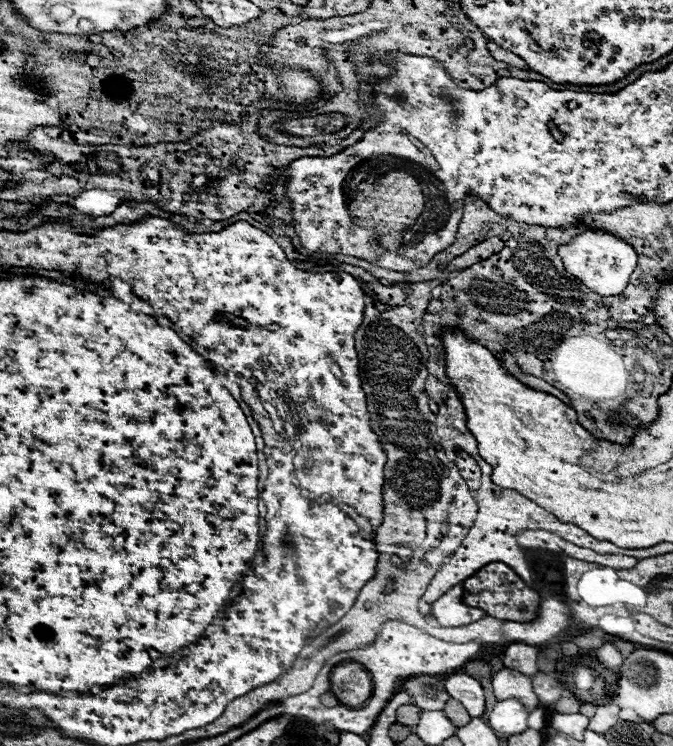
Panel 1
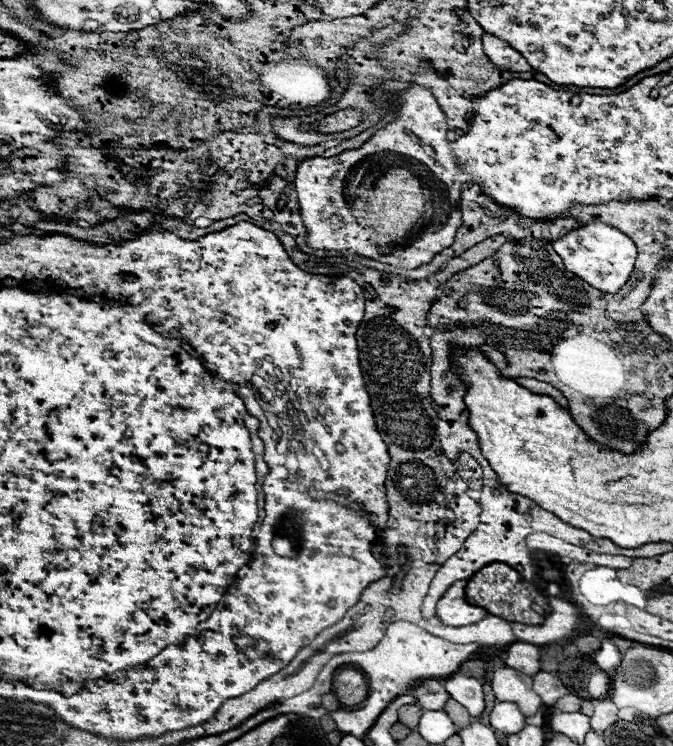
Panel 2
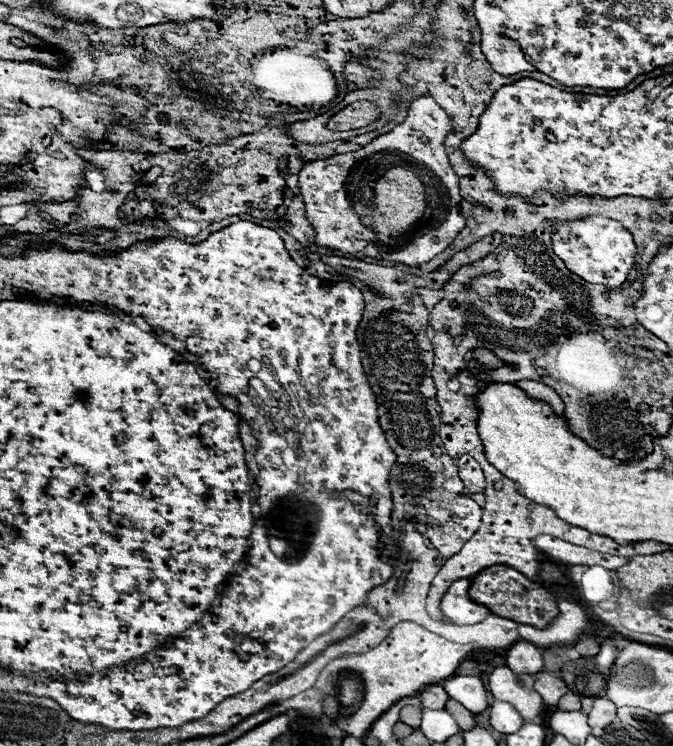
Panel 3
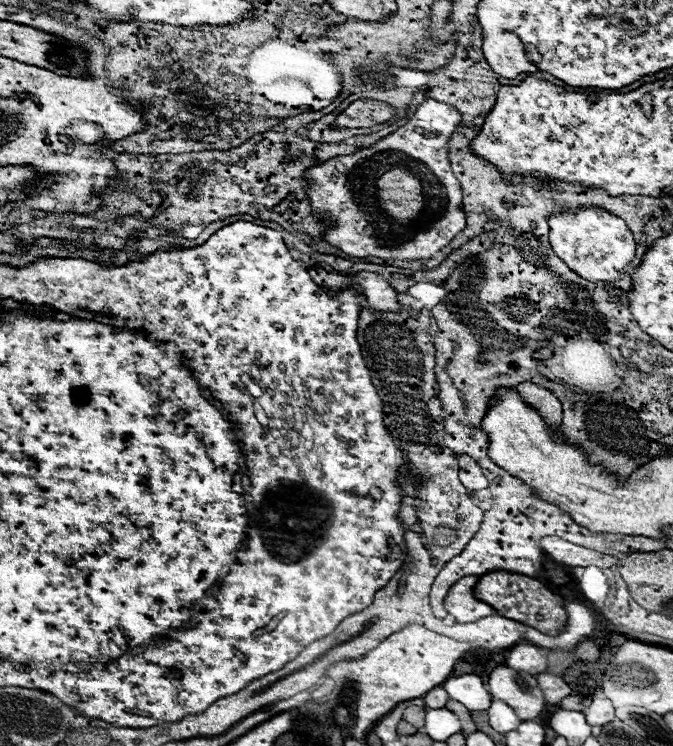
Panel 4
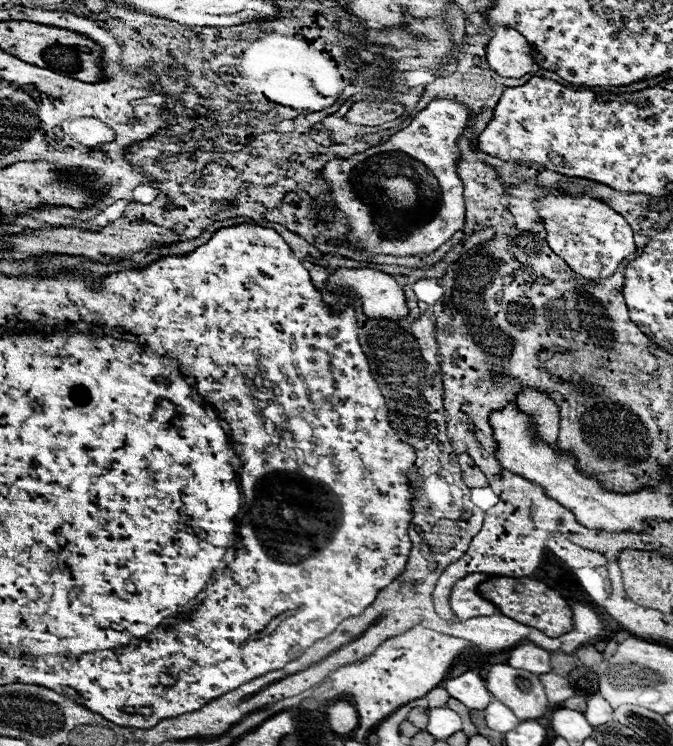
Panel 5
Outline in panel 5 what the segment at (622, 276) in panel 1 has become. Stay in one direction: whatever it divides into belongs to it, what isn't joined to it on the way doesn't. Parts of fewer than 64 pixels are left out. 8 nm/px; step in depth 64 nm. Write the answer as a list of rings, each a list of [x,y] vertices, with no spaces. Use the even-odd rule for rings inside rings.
[[[544,196],[536,200],[536,208],[546,224],[546,240],[550,248],[562,260],[566,260],[566,264],[574,272],[588,280],[612,276],[620,262],[632,258],[632,254],[636,252],[632,228],[618,212],[610,210],[610,206],[606,206],[604,202],[586,196]]]

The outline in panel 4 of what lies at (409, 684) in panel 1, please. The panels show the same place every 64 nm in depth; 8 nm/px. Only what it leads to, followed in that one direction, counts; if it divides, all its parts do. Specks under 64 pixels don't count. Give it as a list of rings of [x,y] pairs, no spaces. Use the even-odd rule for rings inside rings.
[[[436,686],[424,696],[424,702],[426,702],[426,708],[444,708],[448,702],[448,694],[446,690],[442,690],[442,686]]]

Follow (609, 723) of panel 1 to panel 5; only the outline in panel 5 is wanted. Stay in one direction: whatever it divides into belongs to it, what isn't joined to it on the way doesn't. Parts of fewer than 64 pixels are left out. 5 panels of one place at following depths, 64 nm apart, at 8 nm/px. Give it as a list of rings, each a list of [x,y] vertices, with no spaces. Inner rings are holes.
[[[594,694],[590,700],[588,700],[588,708],[586,708],[586,720],[592,724],[592,726],[600,726],[600,724],[606,724],[612,720],[614,716],[614,710],[610,708],[610,704],[600,696],[600,694]]]

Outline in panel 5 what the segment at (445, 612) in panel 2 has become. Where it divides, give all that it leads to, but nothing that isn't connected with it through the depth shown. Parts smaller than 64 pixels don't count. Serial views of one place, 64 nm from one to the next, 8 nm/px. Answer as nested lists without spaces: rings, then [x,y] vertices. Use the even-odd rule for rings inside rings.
[[[470,574],[454,584],[450,594],[450,608],[458,620],[496,614],[496,606],[478,594],[478,582],[482,582],[486,576],[490,574]]]

